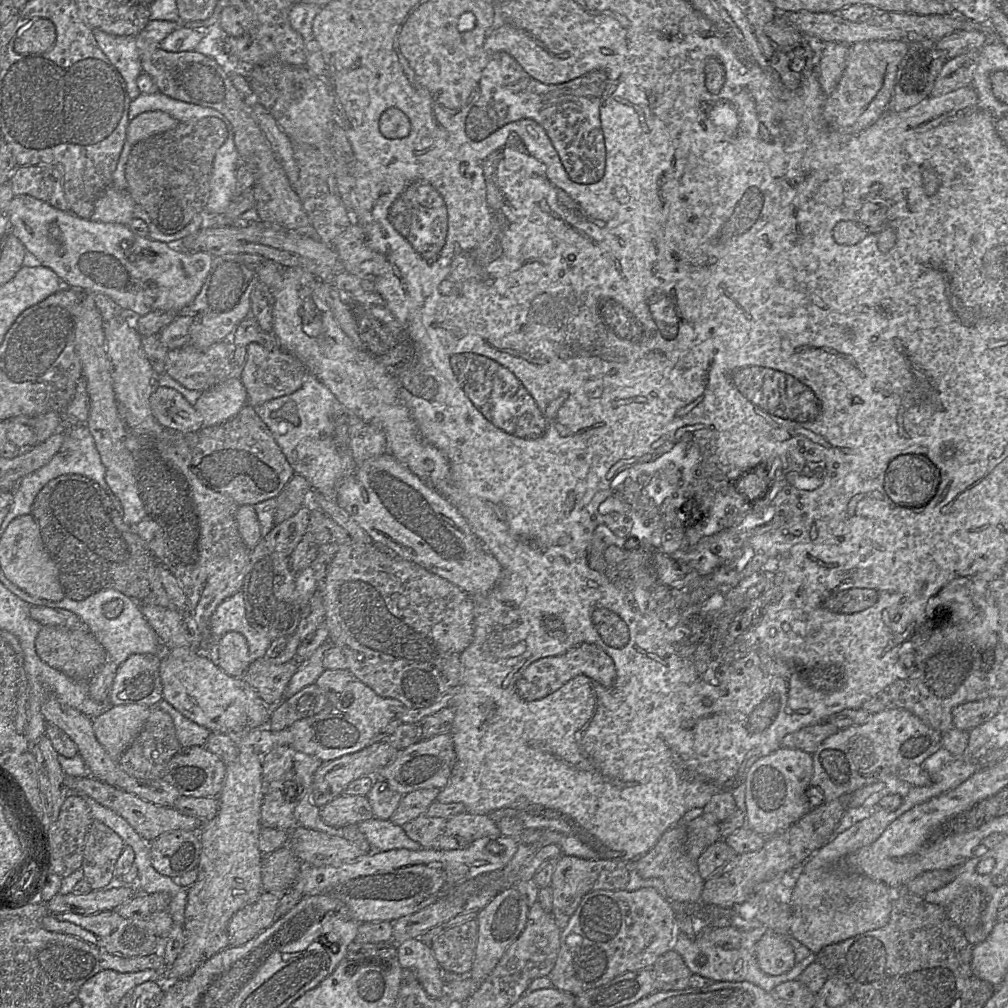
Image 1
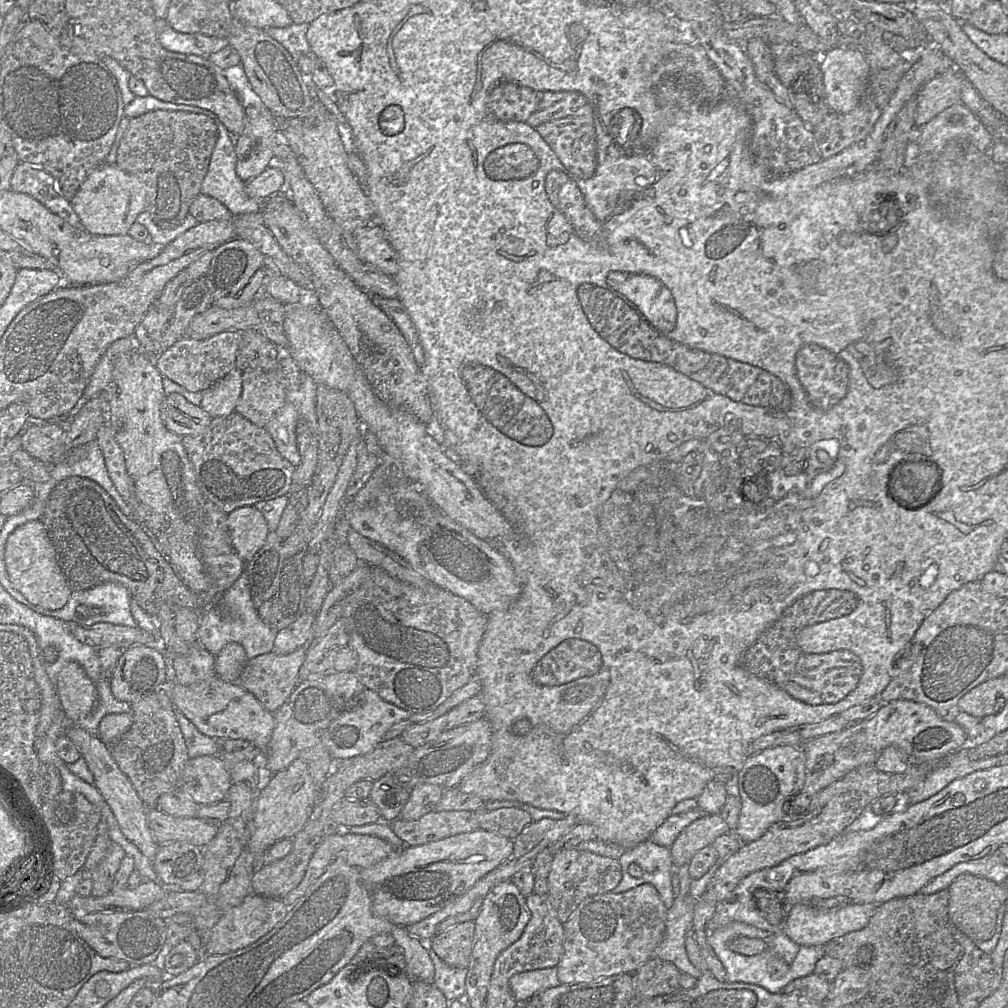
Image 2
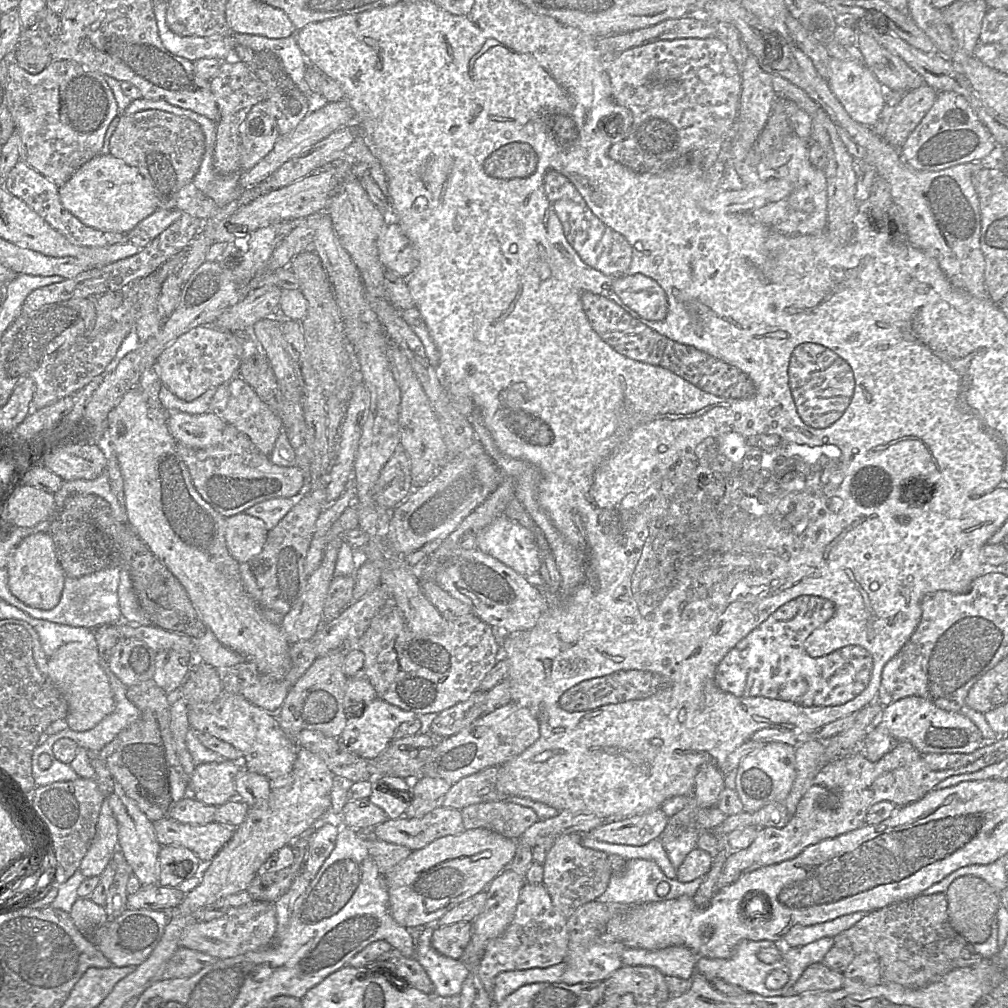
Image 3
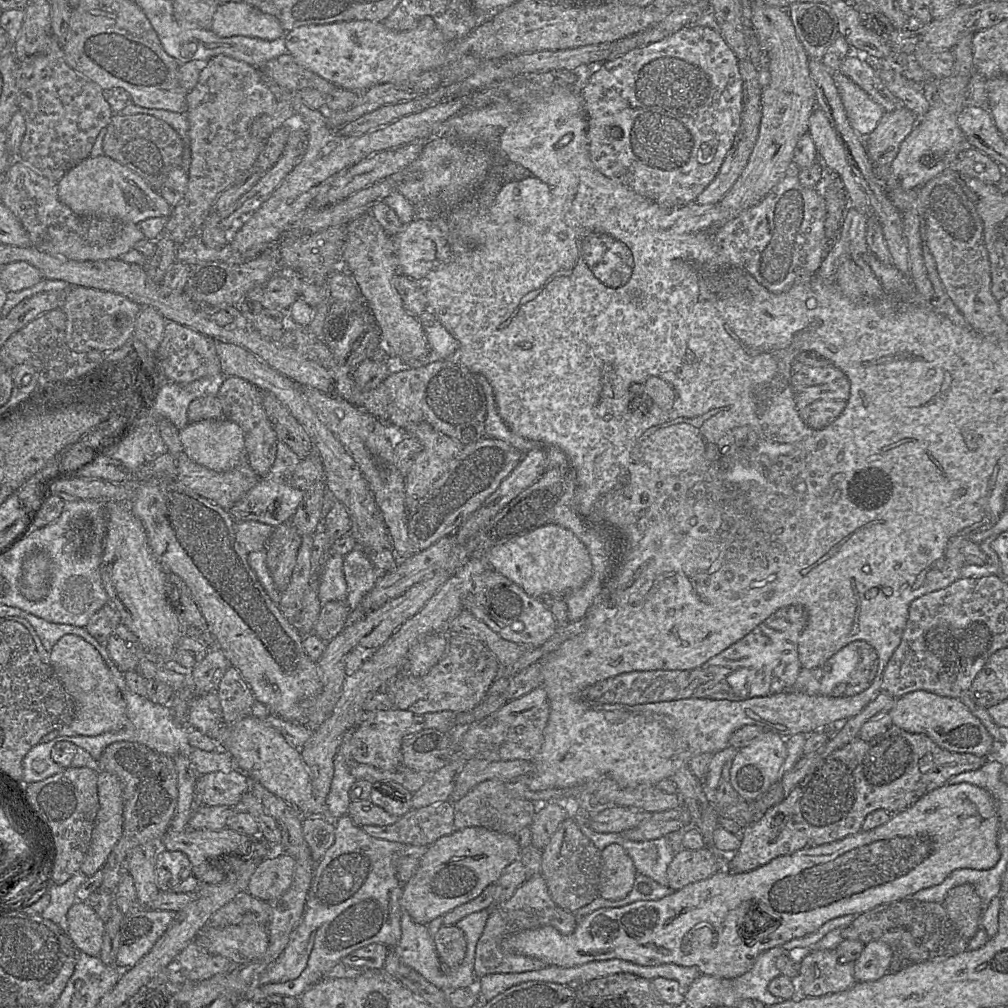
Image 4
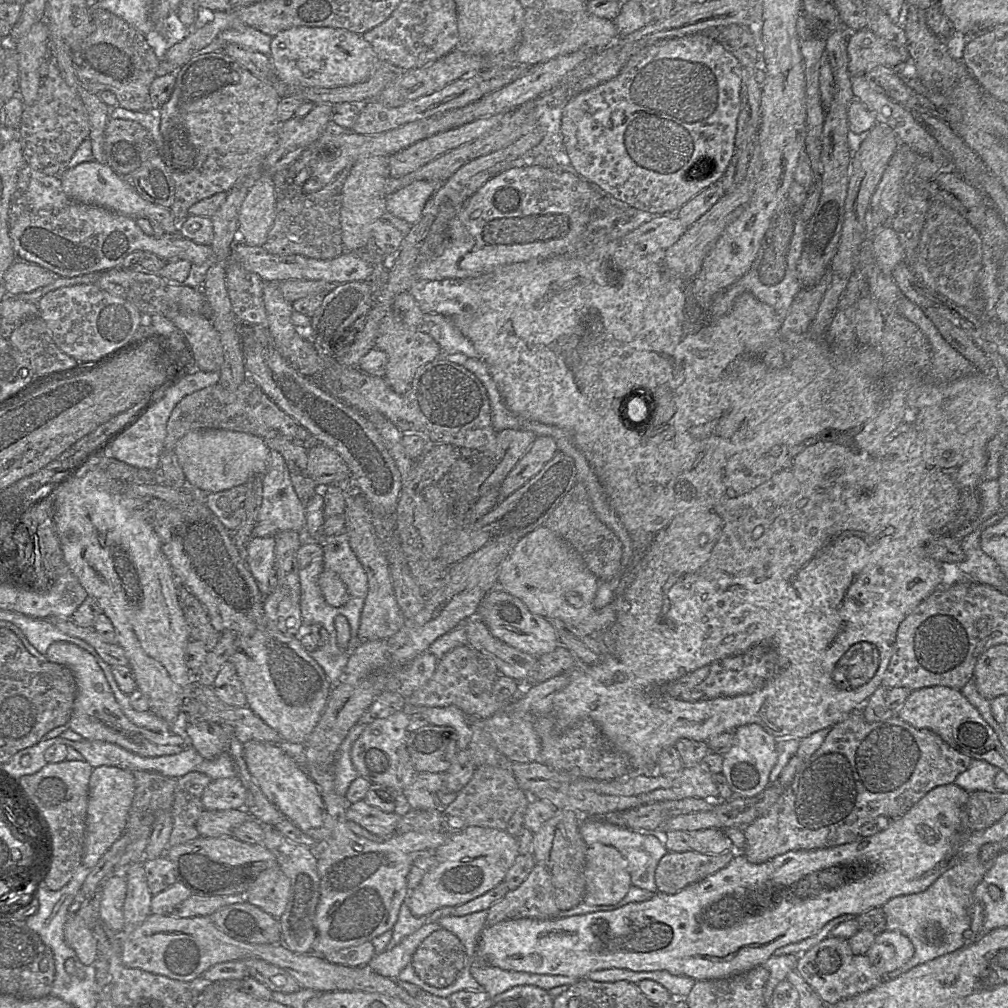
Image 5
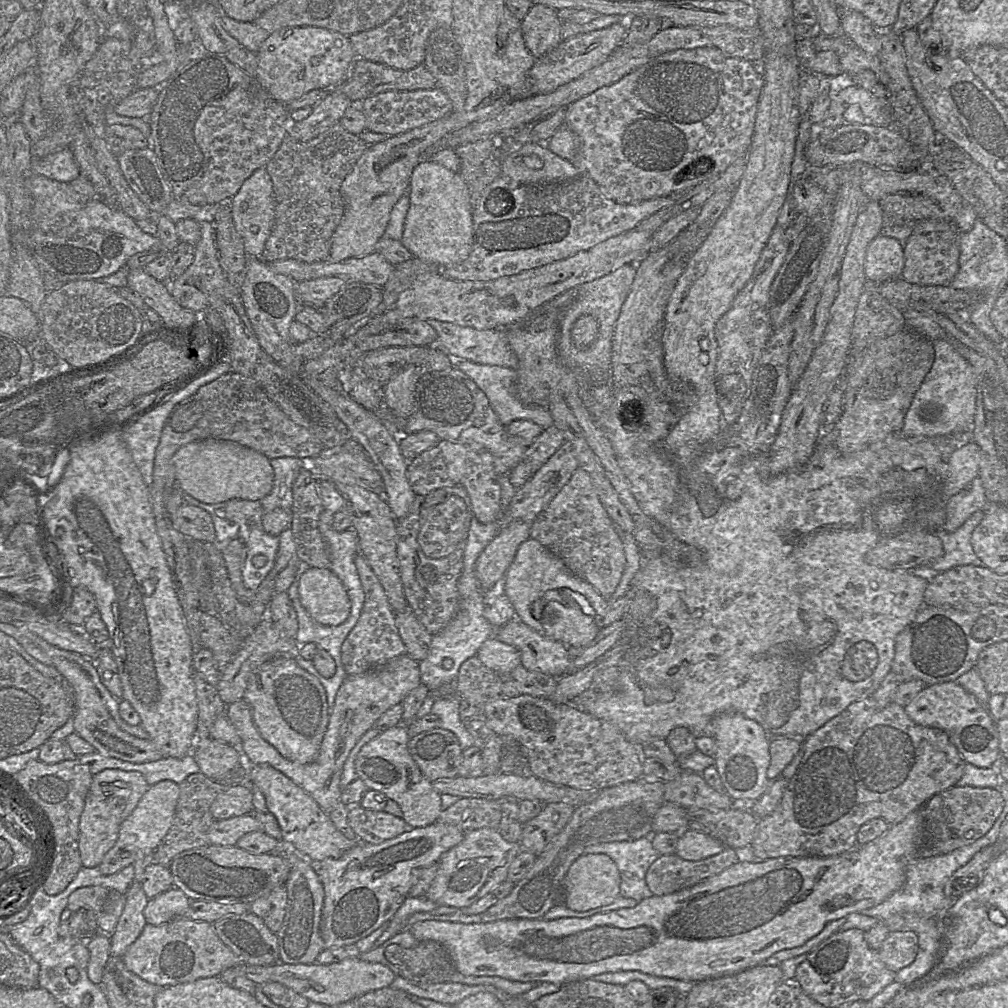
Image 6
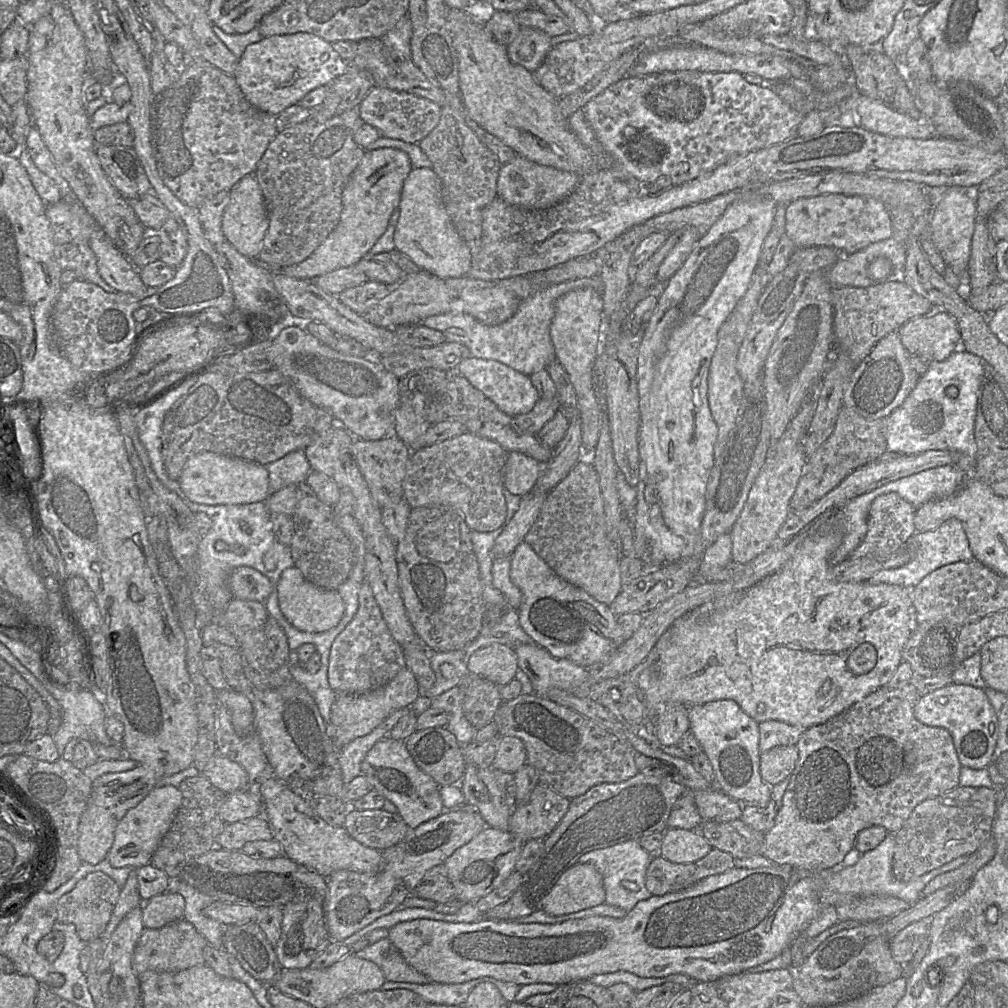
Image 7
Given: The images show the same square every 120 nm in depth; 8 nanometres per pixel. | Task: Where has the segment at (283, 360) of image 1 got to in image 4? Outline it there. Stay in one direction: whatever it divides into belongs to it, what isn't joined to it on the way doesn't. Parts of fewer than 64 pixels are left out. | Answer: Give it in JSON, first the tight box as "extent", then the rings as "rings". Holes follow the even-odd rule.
{"extent":[216,376,278,479],"rings":[[[225,376],[216,396],[221,403],[224,418],[235,422],[243,430],[246,458],[250,467],[260,479],[264,478],[275,461],[278,439],[264,409],[262,392],[247,380],[237,376]]]}

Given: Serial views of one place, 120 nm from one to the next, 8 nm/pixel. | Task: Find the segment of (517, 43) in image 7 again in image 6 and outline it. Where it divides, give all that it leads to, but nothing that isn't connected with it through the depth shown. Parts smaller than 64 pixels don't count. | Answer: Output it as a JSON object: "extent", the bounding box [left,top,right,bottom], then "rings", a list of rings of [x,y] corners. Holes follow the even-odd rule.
{"extent":[521,4,562,59],"rings":[[[533,4],[521,21],[524,43],[530,54],[539,59],[562,41],[562,21],[555,9]]]}

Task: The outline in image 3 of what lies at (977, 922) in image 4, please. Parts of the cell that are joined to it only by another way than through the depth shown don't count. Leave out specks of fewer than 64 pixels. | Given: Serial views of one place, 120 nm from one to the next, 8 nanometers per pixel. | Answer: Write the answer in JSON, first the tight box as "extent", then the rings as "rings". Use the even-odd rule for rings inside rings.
{"extent":[945,875,1001,944],"rings":[[[968,875],[955,879],[945,895],[948,920],[952,928],[970,944],[985,942],[991,934],[991,923],[1001,906],[999,892],[983,879]]]}

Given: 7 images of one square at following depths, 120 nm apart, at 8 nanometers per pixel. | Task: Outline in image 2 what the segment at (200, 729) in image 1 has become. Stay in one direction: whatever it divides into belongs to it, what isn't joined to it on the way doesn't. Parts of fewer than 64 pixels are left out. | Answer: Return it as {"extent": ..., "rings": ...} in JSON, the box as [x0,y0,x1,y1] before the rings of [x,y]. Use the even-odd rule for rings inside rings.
{"extent":[174,707,220,759],"rings":[[[174,707],[176,719],[190,759],[198,756],[218,756],[220,752],[219,741],[202,734],[196,726]]]}

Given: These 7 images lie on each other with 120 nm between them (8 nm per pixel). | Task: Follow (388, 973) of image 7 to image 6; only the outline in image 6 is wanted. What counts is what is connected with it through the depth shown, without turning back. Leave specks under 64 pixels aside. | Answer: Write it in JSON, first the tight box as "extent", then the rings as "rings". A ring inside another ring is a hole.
{"extent":[359,940,456,987],"rings":[[[387,940],[378,947],[373,947],[367,952],[360,953],[359,958],[367,962],[382,961],[383,965],[384,959],[385,961],[387,959],[391,964],[396,966],[393,970],[395,976],[400,976],[420,987],[447,983],[450,976],[456,971],[448,951],[439,942],[424,940],[417,943],[417,945],[412,948],[404,948],[397,944],[390,944],[384,947],[386,943]]]}

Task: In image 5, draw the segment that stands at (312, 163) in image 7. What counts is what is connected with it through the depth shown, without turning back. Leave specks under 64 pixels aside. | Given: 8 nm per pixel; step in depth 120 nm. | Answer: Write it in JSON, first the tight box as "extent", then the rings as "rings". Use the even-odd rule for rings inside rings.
{"extent":[264,149,352,260],"rings":[[[306,149],[291,166],[273,176],[277,198],[276,217],[264,248],[274,255],[302,255],[320,260],[334,259],[346,251],[342,240],[341,209],[343,187],[352,167],[343,170],[321,190],[304,193],[301,185],[308,178],[308,172],[303,170],[296,179],[295,177],[296,173],[307,164],[309,158],[310,150]]]}

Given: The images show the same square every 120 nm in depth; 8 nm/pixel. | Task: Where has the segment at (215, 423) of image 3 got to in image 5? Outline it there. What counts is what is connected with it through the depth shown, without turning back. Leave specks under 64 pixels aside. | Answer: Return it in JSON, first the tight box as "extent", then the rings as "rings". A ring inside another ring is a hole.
{"extent":[175,429,271,493],"rings":[[[200,429],[184,435],[176,444],[175,453],[187,482],[208,493],[221,492],[246,484],[256,474],[269,469],[271,449],[265,439],[226,429]]]}

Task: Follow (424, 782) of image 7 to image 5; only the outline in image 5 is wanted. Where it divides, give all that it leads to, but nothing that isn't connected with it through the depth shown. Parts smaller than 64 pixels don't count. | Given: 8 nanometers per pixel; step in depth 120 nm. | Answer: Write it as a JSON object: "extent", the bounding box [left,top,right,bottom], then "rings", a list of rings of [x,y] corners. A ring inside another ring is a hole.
{"extent":[351,710,441,809],"rings":[[[402,710],[367,725],[352,746],[351,761],[358,775],[371,784],[380,784],[391,790],[400,791],[407,799],[411,809],[436,809],[441,807],[437,794],[425,789],[413,788],[418,773],[407,750],[409,722],[410,717]]]}

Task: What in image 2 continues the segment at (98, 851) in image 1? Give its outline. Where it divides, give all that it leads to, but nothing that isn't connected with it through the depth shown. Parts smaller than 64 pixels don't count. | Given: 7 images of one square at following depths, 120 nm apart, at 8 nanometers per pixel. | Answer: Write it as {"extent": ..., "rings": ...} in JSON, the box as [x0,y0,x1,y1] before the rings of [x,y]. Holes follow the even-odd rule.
{"extent":[87,841,124,897],"rings":[[[111,841],[103,860],[95,869],[87,872],[87,877],[93,881],[91,896],[103,897],[111,891],[114,876],[124,856],[123,848]]]}

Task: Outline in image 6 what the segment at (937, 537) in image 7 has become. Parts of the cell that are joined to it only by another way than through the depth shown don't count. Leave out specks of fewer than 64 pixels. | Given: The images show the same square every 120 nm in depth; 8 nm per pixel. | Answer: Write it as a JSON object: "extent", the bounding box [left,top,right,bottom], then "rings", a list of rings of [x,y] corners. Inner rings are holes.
{"extent":[927,511,985,572],"rings":[[[983,511],[975,512],[952,533],[945,530],[933,530],[942,542],[944,553],[941,558],[929,563],[927,567],[936,572],[944,572],[962,565],[985,567],[971,544],[972,533],[983,517]]]}

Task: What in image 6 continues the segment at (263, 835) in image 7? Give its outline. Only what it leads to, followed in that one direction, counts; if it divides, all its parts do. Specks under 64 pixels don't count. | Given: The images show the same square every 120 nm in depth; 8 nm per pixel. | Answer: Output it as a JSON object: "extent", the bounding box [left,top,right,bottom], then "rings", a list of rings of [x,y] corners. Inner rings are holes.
{"extent":[209,814,262,846],"rings":[[[246,814],[229,819],[214,820],[209,832],[209,843],[219,846],[235,846],[246,833],[262,830],[261,823],[255,815]]]}

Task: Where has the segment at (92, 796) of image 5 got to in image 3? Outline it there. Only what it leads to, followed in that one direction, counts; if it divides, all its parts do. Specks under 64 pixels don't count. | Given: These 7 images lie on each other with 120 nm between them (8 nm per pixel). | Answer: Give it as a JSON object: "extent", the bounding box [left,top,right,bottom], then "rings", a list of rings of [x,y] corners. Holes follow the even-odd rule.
{"extent":[78,798,118,878],"rings":[[[104,798],[96,824],[95,836],[78,870],[86,878],[100,876],[117,849],[118,824],[108,800]]]}

